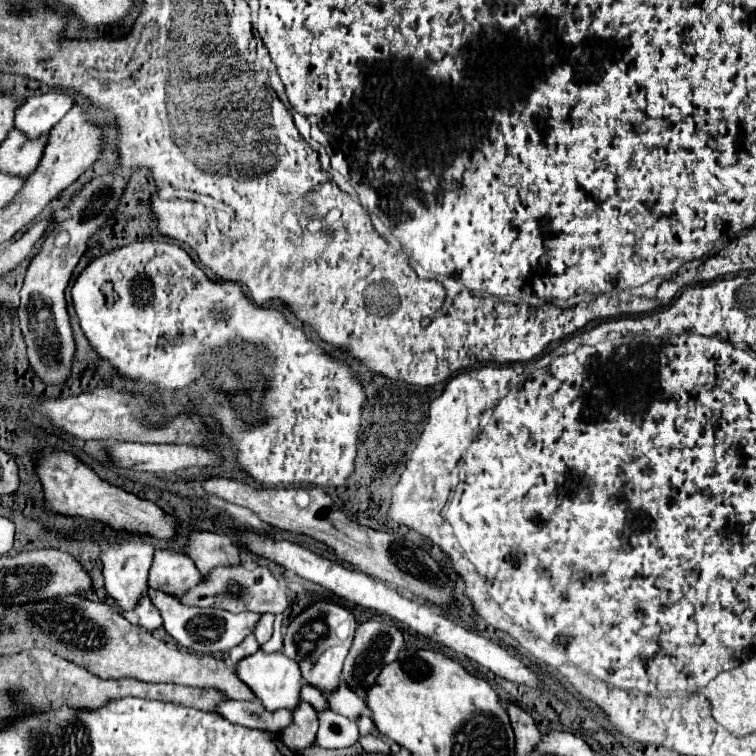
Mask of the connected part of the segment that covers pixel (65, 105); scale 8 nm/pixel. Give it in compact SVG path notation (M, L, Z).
M54 89L40 95L28 97L28 101L16 111L14 127L24 131L28 137L48 133L74 105L74 97Z

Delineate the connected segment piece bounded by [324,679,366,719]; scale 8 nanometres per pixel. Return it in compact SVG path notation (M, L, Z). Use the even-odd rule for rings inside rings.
M344 679L340 681L336 693L332 693L332 695L326 695L324 693L324 697L328 699L330 707L336 713L340 713L340 715L344 713L350 719L356 719L356 717L360 717L366 711L366 701L360 695L354 695L354 691L350 687L346 687L346 681Z

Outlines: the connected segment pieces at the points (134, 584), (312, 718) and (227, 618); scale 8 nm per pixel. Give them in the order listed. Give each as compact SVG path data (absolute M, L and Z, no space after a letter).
M128 537L122 541L102 541L100 543L100 561L104 565L104 581L106 581L106 591L112 599L116 599L118 607L122 611L132 611L138 603L138 597L148 591L148 567L152 565L152 555L156 551L156 541L154 539L138 539L138 537Z
M306 701L298 703L292 715L294 715L294 723L284 731L280 731L280 737L290 749L302 751L314 743L314 729L318 729L318 715L316 709Z
M148 591L148 595L152 603L158 607L158 611L162 613L164 629L168 631L168 635L172 635L178 645L200 655L230 651L236 643L242 643L244 637L254 633L256 621L260 619L258 613L234 615L234 613L228 613L224 609L214 609L214 607L184 607L172 595L164 595L162 591Z

